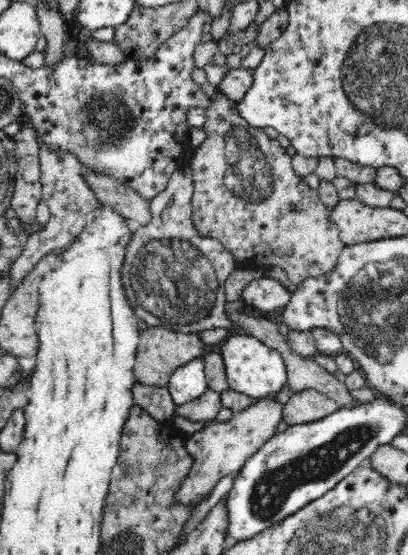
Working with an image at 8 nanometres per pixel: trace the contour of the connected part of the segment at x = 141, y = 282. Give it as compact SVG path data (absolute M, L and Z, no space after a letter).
M188 167L176 170L168 181L166 189L150 199L150 221L135 231L127 245L121 276L128 301L134 314L140 314L150 326L157 326L176 333L197 333L216 328L230 330L230 319L224 314L226 303L224 283L240 266L226 247L218 240L204 238L196 231L192 219L193 175Z

